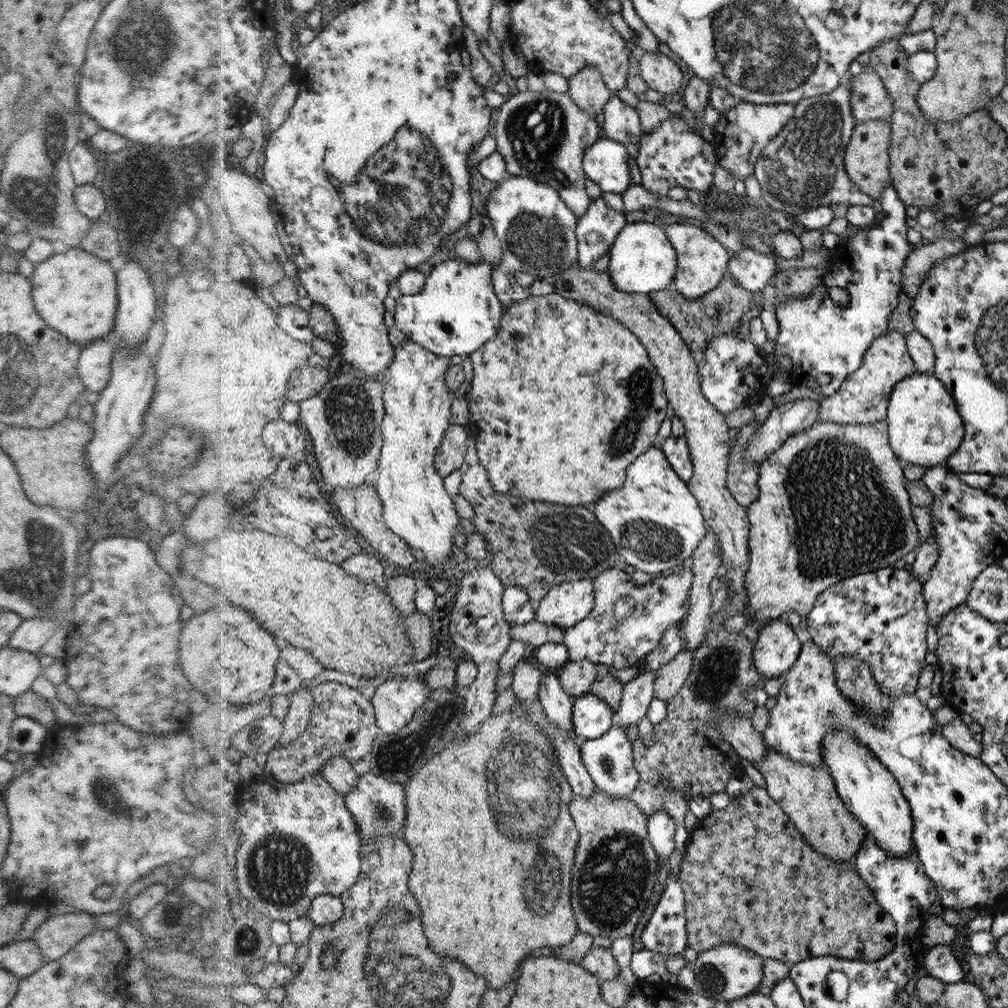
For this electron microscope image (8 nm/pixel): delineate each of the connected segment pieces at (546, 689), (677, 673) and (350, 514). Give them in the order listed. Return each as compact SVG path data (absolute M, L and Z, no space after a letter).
M548 670L542 674L538 698L544 707L548 720L558 724L560 730L566 730L567 738L578 745L580 750L584 740L579 739L577 732L574 731L574 722L572 722L575 698L564 692L558 675L554 671Z
M681 650L672 660L656 669L654 696L663 701L673 699L692 671L694 651Z
M376 479L369 480L364 486L358 486L353 490L336 489L332 490L333 501L336 503L338 514L341 514L351 526L355 527L358 532L362 533L366 541L372 548L379 552L379 555L386 556L391 563L404 567L409 571L409 567L416 562L419 555L405 542L399 534L396 534L384 516L384 503L378 492Z

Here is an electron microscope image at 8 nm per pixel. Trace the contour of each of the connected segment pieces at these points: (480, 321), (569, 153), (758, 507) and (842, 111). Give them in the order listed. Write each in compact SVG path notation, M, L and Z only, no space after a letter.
M451 259L435 267L429 284L421 294L397 300L396 325L407 339L420 343L440 356L464 356L474 353L499 333L506 308L495 294L490 261L467 264Z
M518 91L499 106L493 136L509 176L532 178L555 187L567 206L584 216L591 199L584 186L587 178L582 162L585 150L602 137L600 119L580 110L567 92Z
M816 421L812 427L801 430L789 436L783 444L772 452L772 456L759 465L759 477L757 485L759 488L758 498L748 507L751 519L751 565L748 566L746 574L746 585L748 593L747 607L750 608L750 616L756 621L759 628L768 624L772 619L785 618L788 610L796 610L801 616L800 632L805 636L807 617L818 603L818 596L824 590L830 589L832 585L857 574L864 574L886 567L892 567L897 560L904 558L908 552L912 552L918 540L918 530L912 520L912 506L906 494L906 487L902 478L902 468L898 460L894 458L894 448L890 445L890 435L886 422L875 423L835 423Z
M848 79L831 93L795 104L795 114L786 128L766 146L755 162L755 176L766 204L791 216L832 204L878 207L872 196L860 191L847 174L844 156L856 125L853 88L854 82Z

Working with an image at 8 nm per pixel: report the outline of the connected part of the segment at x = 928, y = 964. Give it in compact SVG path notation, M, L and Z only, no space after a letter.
M952 944L932 947L922 963L928 970L928 977L941 980L946 985L964 980L964 970L952 950Z

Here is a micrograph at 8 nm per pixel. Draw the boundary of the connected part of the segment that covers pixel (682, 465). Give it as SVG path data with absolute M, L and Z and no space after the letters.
M670 435L666 440L662 441L660 448L664 450L666 459L668 459L668 463L674 469L676 475L685 483L690 481L694 476L694 462L691 458L687 438Z

